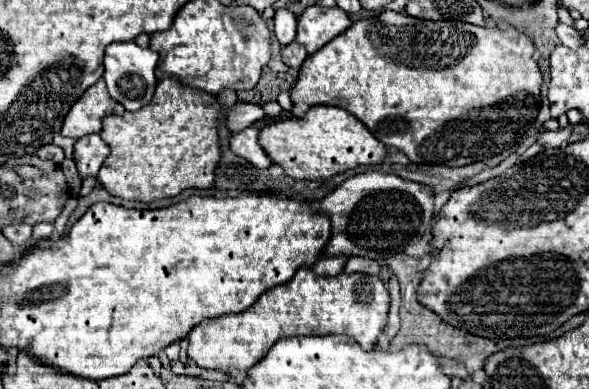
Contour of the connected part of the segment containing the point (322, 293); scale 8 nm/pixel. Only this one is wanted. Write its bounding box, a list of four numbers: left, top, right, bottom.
[188,267,390,371]

